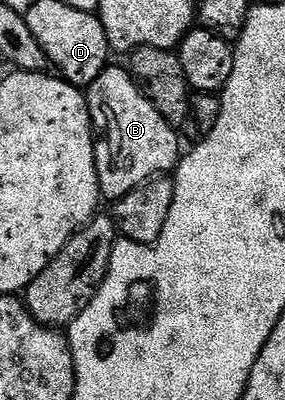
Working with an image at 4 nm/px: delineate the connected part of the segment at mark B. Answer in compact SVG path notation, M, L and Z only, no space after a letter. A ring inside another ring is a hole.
M108 65L85 92L94 125L96 173L103 196L113 201L155 177L165 176L177 168L179 132L170 126L144 97L138 82L125 66Z

